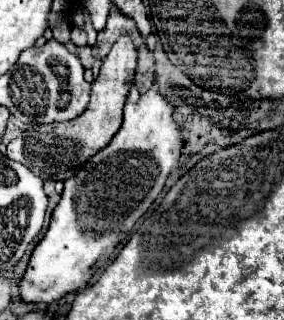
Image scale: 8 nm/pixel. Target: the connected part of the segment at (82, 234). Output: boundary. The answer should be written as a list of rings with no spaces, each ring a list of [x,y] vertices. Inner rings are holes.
[[[151,88],[145,94],[141,94],[139,102],[135,104],[127,102],[123,110],[123,126],[113,136],[113,140],[101,152],[97,152],[73,178],[65,180],[61,202],[53,210],[47,234],[35,246],[25,276],[19,284],[21,298],[25,302],[51,304],[53,300],[59,300],[67,292],[85,286],[91,280],[93,272],[105,260],[109,260],[115,246],[133,230],[135,222],[149,210],[149,206],[161,194],[169,172],[177,168],[183,150],[181,128],[173,120],[173,112],[175,108],[171,106],[169,98],[159,94],[157,88]]]

